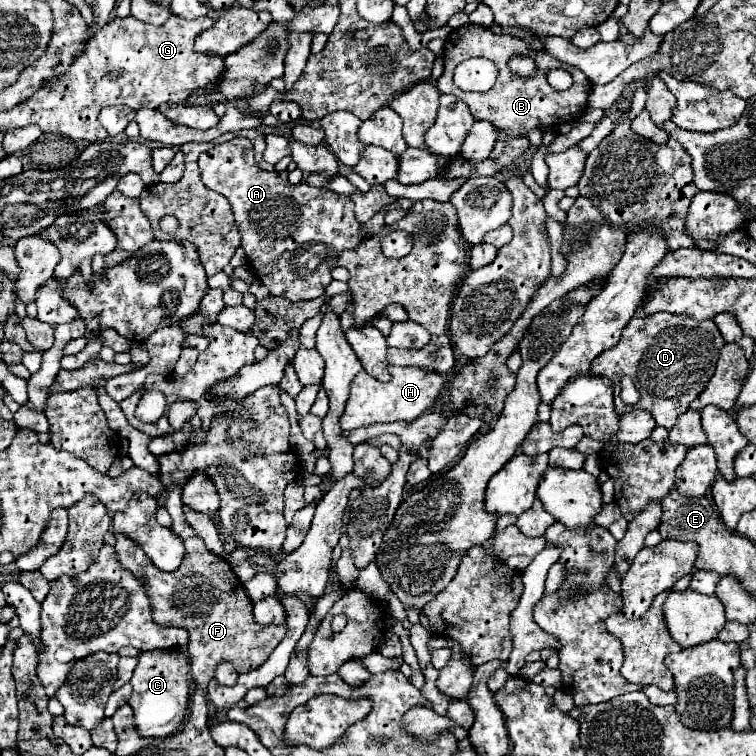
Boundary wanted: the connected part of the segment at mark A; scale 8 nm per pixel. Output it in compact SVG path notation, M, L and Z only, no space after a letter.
M234 138L230 142L212 146L208 152L200 154L198 166L202 182L228 198L242 234L240 246L244 248L254 270L260 274L258 280L270 290L270 294L288 298L290 302L324 296L326 286L332 282L332 270L336 268L338 256L362 242L362 230L354 218L354 202L344 194L336 194L326 188L312 188L304 182L290 184L278 172L260 170L254 162L254 148L248 138Z

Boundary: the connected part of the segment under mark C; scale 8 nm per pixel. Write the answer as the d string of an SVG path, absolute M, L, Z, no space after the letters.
M146 650L138 654L138 666L130 680L132 696L128 704L134 710L134 726L140 736L166 738L174 734L190 702L190 664L182 650Z

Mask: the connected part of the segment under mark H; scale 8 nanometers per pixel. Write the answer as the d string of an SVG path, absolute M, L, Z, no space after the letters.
M388 366L388 372L392 374L392 380L386 384L380 380L374 380L366 372L360 372L354 378L354 384L350 386L350 398L346 402L346 410L340 418L342 430L354 430L354 428L372 426L378 422L394 422L394 420L414 422L418 416L424 414L426 408L432 406L432 402L436 400L436 396L444 386L444 378L438 372L428 372L414 366L406 366L406 368Z

